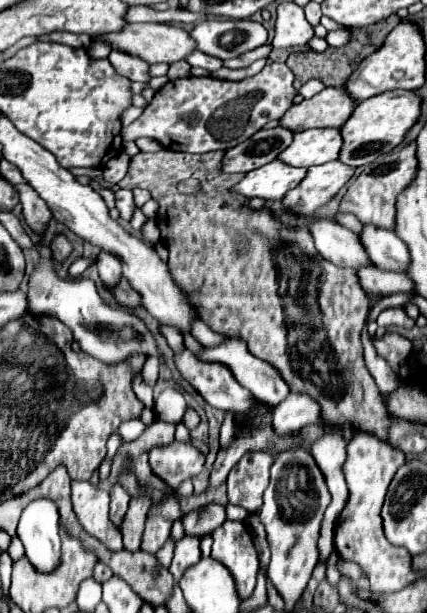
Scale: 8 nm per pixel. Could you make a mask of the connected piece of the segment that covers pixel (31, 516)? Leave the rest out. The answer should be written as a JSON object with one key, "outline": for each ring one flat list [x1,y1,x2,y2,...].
{"outline":[[33,499,21,515,19,527,17,527,17,535,25,547,25,555,29,557,29,561,39,569,39,571,51,571,57,567,59,557,61,557,61,539,59,539,59,511,53,505,51,499]]}

